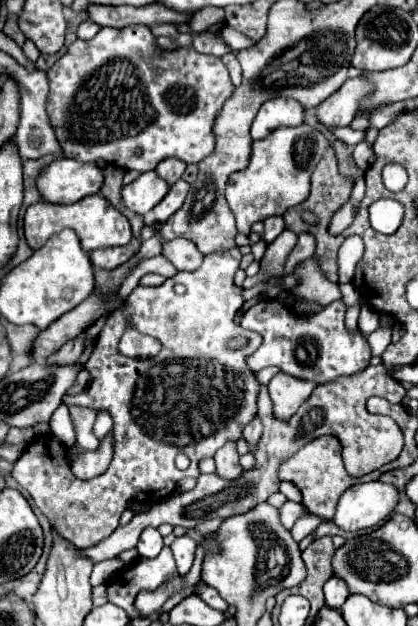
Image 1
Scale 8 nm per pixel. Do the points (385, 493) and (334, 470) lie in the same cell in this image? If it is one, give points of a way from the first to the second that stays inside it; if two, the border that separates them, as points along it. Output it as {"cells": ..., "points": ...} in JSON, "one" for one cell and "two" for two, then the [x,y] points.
{"cells":"two","points":[[331,520],[334,517],[336,506],[338,505],[338,502],[340,501],[342,494],[348,488],[351,488],[356,484],[371,481],[379,481]]}

